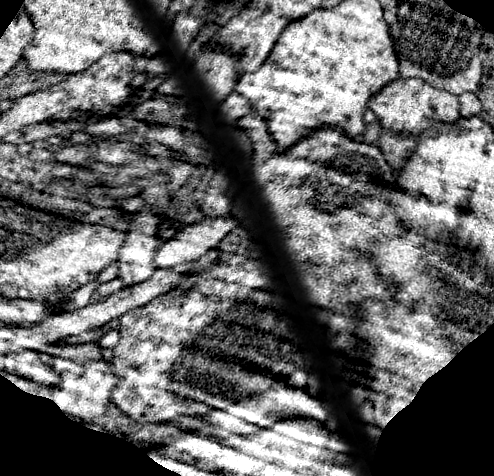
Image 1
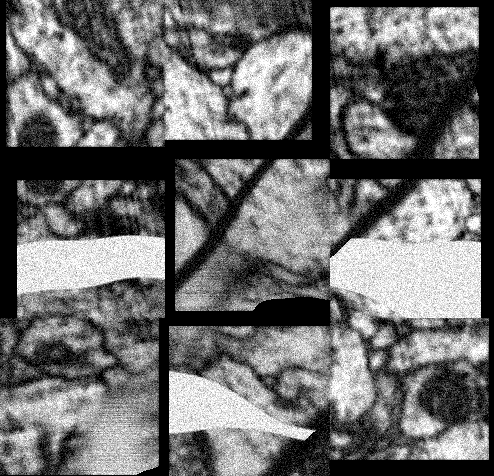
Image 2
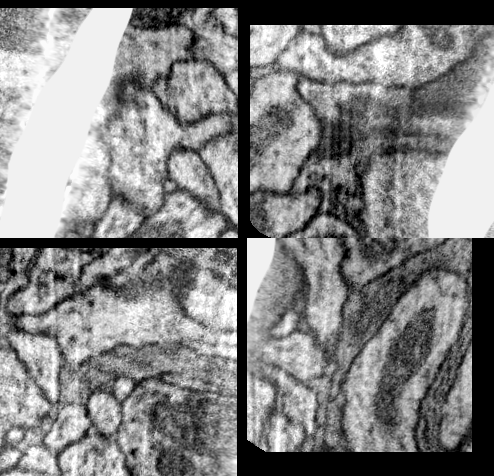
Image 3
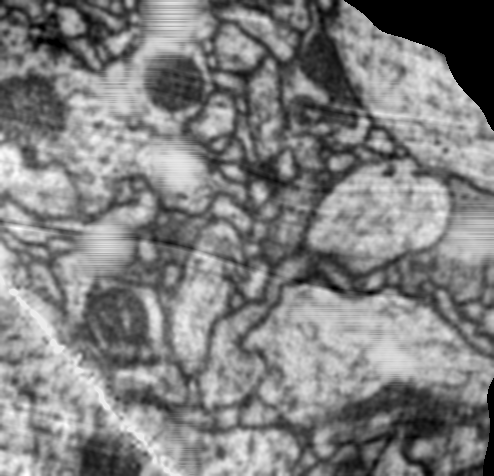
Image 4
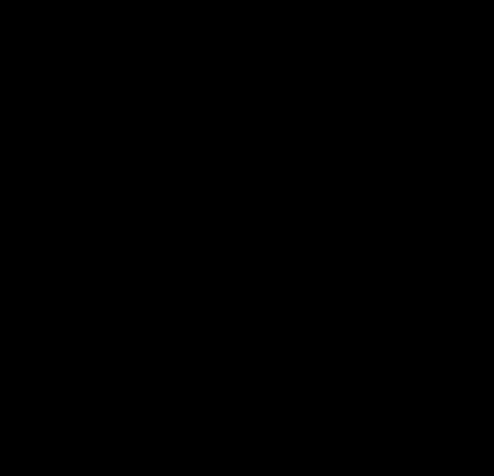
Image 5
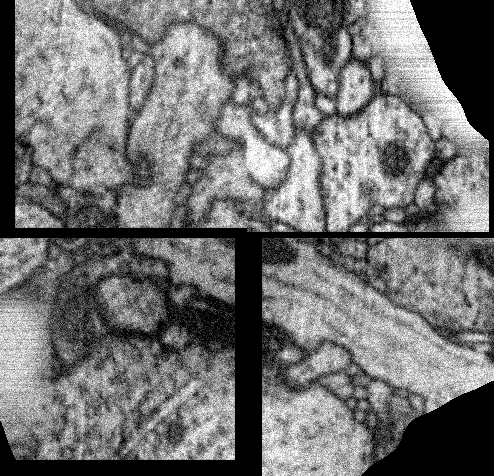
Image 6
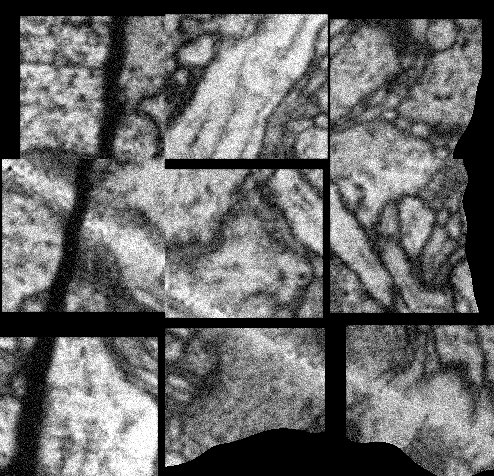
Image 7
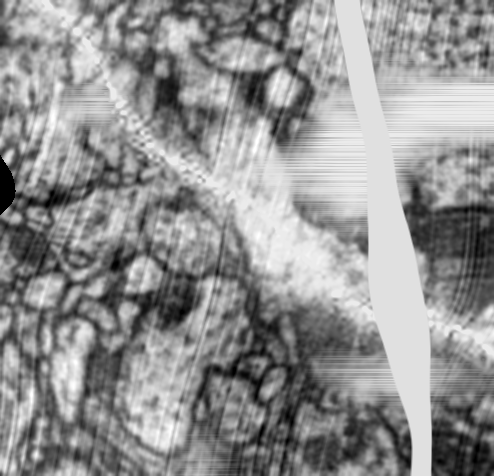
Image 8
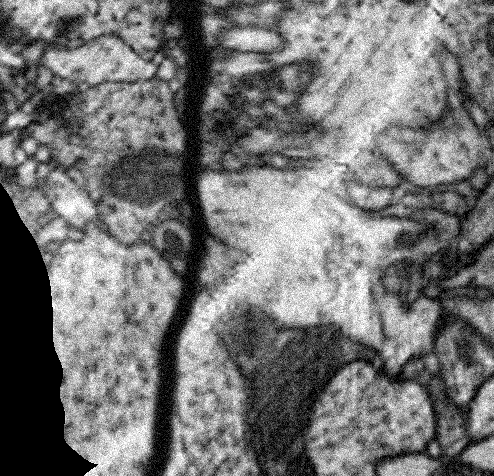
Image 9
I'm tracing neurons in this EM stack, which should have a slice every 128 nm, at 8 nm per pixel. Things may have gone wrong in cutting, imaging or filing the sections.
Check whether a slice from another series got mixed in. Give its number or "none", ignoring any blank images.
3

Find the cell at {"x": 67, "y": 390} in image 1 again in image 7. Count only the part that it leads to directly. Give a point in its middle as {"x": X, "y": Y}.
{"x": 438, "y": 248}

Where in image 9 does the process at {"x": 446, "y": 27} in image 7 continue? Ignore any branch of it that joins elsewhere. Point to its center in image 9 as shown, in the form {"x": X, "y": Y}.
{"x": 106, "y": 59}

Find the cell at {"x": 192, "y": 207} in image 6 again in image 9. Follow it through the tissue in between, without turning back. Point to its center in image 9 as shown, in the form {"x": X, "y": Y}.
{"x": 359, "y": 61}

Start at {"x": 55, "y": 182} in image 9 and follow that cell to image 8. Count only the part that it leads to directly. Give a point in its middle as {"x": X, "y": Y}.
{"x": 235, "y": 53}

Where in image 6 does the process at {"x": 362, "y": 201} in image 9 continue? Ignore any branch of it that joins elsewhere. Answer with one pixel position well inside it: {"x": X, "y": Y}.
{"x": 140, "y": 85}

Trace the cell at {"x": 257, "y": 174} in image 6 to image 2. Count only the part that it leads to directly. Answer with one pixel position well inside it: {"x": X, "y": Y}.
{"x": 94, "y": 27}

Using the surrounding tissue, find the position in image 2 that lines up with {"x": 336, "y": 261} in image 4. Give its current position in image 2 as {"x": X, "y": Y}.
{"x": 203, "y": 181}

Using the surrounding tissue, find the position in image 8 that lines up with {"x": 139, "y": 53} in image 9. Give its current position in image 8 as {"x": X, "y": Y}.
{"x": 101, "y": 167}

